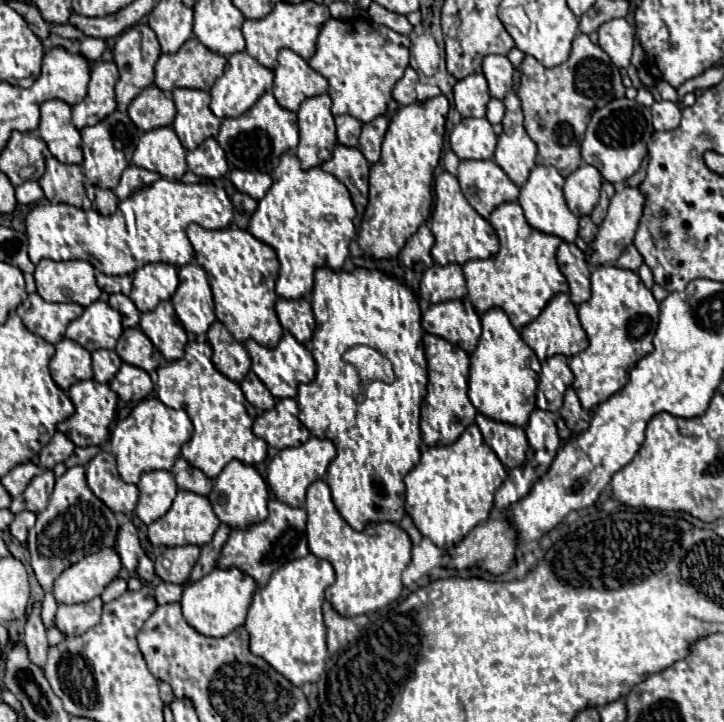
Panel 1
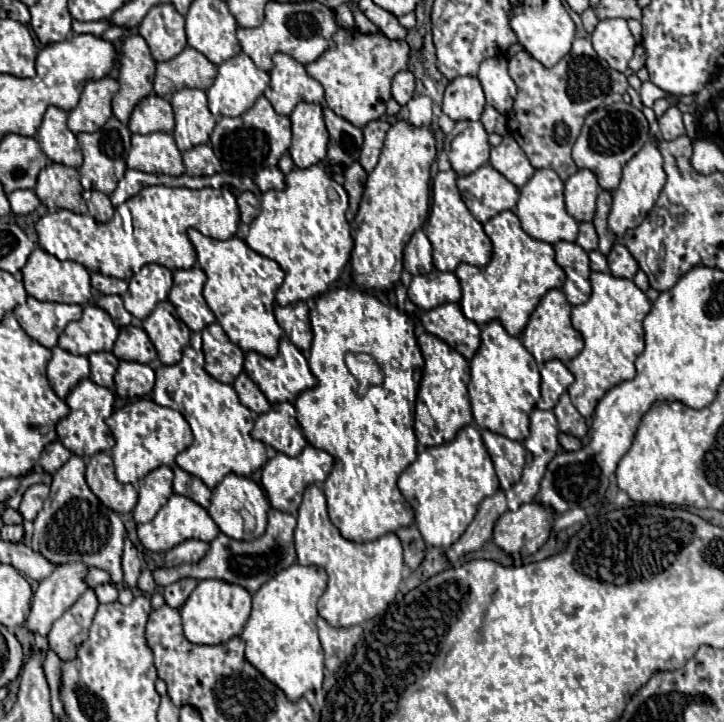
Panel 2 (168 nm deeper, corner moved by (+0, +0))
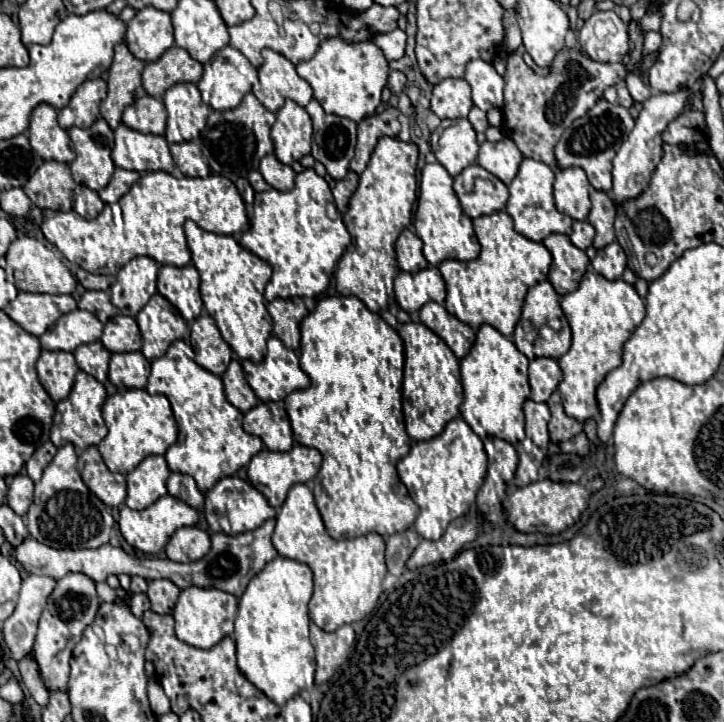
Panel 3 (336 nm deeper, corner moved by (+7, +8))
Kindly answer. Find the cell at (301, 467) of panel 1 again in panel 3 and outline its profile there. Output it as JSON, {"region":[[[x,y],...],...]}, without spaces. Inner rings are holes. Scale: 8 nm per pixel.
{"region":[[[295,444],[291,450],[287,452],[273,452],[273,450],[267,450],[263,448],[249,464],[247,468],[247,476],[251,480],[251,484],[267,498],[267,502],[279,510],[281,504],[285,502],[287,498],[287,492],[293,484],[299,484],[299,482],[309,482],[315,478],[315,474],[319,472],[319,466],[321,466],[321,452],[315,450],[315,448],[307,448],[303,444]]]}

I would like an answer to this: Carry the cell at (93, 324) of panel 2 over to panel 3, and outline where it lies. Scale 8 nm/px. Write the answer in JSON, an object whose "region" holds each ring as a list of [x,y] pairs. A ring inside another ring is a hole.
{"region":[[[73,310],[63,314],[43,336],[39,336],[41,346],[47,350],[73,352],[81,344],[97,342],[103,334],[103,324],[99,318],[87,310]]]}

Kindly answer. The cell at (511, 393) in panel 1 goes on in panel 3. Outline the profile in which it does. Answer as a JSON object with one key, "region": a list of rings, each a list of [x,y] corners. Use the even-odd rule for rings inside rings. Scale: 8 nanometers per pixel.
{"region":[[[483,324],[477,330],[477,340],[471,352],[461,360],[461,384],[465,390],[461,416],[477,436],[497,436],[511,444],[517,444],[525,438],[523,402],[529,398],[527,368],[527,356],[521,354],[517,346],[497,328]]]}

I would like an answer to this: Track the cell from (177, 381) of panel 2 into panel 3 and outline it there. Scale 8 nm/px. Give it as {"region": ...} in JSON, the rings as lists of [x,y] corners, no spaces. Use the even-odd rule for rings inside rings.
{"region":[[[181,340],[173,342],[165,356],[153,360],[145,390],[165,394],[179,424],[179,438],[165,454],[169,470],[193,476],[201,492],[213,488],[223,476],[233,476],[263,448],[261,438],[243,430],[241,412],[227,402],[221,378],[201,368],[191,358],[191,348]]]}

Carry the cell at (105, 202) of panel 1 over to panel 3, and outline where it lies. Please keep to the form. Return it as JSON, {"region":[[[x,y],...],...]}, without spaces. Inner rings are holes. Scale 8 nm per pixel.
{"region":[[[83,188],[83,194],[85,194],[85,202],[87,202],[87,212],[89,212],[89,216],[91,218],[97,218],[99,216],[99,212],[103,210],[103,202],[101,202],[101,198],[99,198],[99,194],[95,192],[95,190],[91,190],[91,188]]]}

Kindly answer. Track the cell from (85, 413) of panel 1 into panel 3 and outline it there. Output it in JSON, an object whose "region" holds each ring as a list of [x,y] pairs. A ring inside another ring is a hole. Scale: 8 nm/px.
{"region":[[[79,370],[75,384],[71,388],[71,394],[65,400],[57,402],[57,406],[55,406],[55,416],[53,416],[53,426],[51,426],[51,442],[55,446],[73,444],[79,450],[99,444],[107,436],[107,426],[105,426],[105,420],[101,418],[101,408],[103,408],[105,398],[107,398],[107,392],[105,392],[103,384],[97,382],[93,376],[85,374],[83,370]]]}

